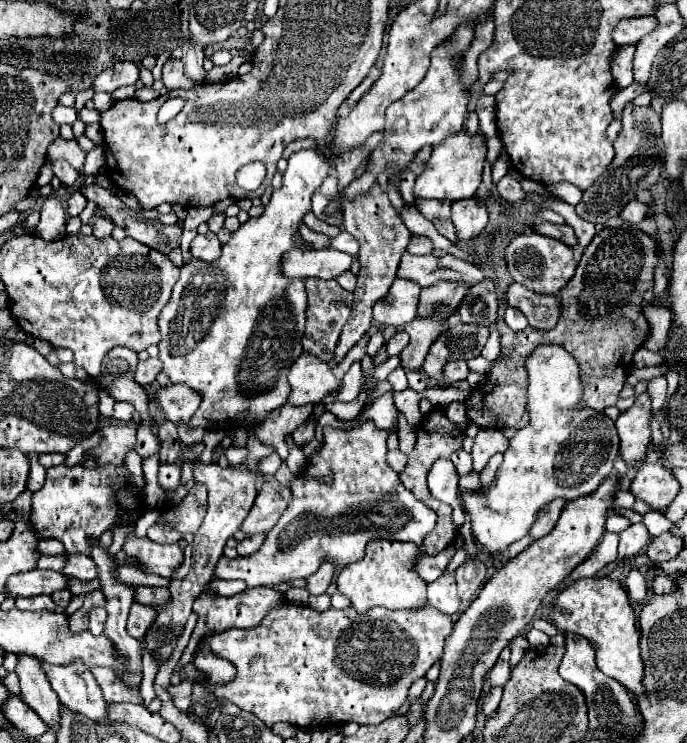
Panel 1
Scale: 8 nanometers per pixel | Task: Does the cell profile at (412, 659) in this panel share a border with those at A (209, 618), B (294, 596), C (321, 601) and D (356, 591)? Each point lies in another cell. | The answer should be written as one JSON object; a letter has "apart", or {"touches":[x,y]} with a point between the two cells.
{"A":{"touches":[244,628]},"B":{"touches":[295,603]},"C":{"touches":[317,609]},"D":{"touches":[385,607]}}

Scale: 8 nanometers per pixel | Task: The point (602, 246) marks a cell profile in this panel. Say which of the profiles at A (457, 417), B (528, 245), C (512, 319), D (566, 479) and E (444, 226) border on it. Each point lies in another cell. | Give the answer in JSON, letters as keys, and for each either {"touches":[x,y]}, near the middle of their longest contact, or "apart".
{"A":{"touches":[466,414]},"B":{"touches":[571,277]},"C":{"touches":[510,327]},"D":{"touches":[579,378]},"E":"apart"}

